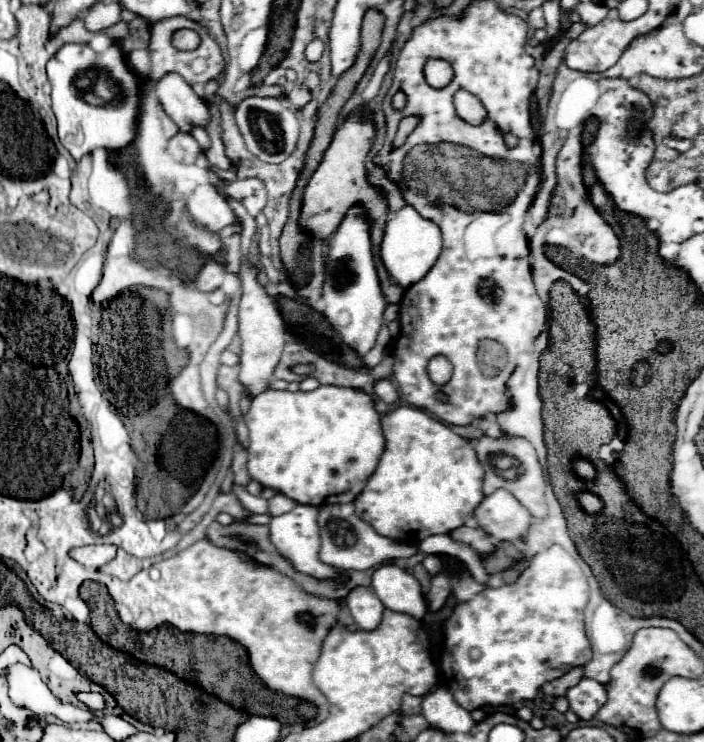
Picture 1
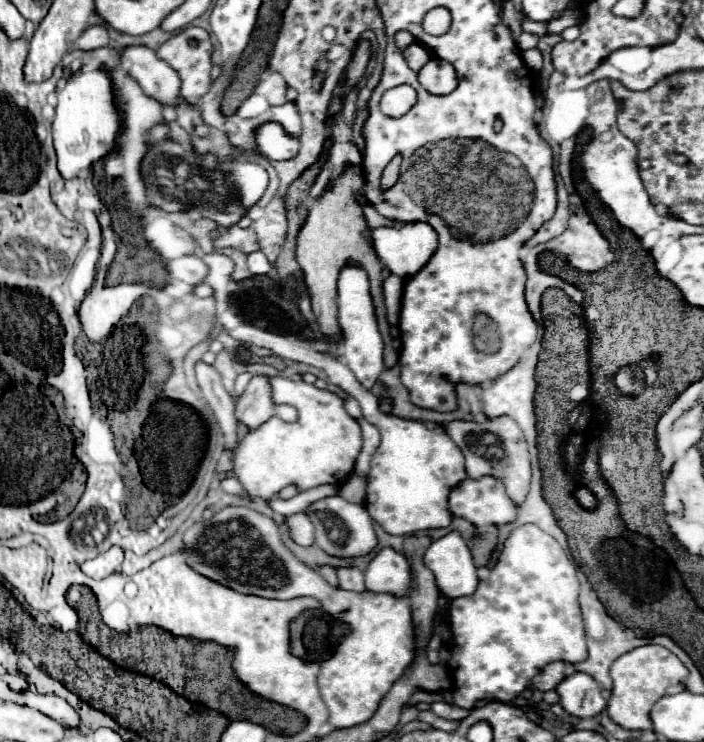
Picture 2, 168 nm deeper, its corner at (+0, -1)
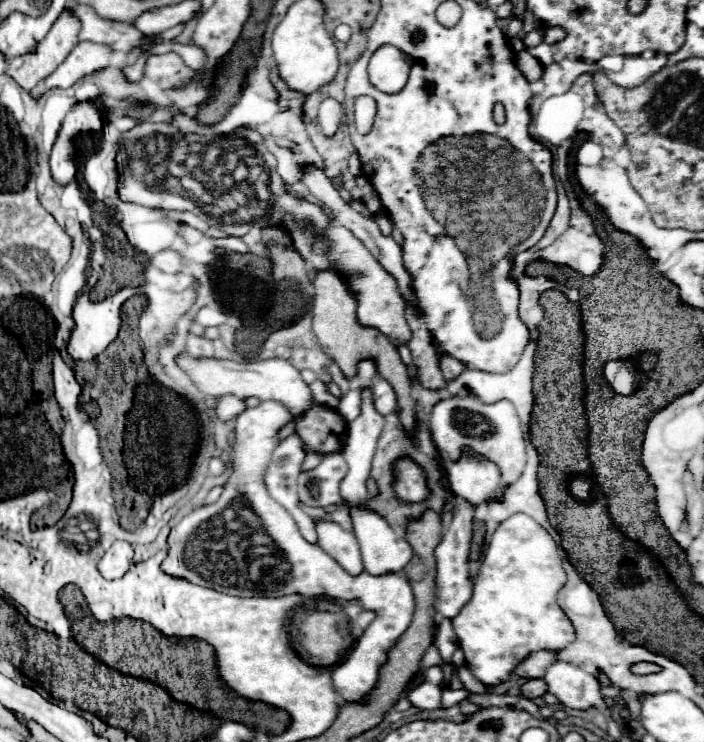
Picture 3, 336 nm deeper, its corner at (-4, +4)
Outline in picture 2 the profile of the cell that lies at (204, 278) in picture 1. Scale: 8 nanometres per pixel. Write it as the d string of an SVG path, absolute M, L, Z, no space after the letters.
M182 256L182 258L170 260L166 264L166 268L168 268L172 278L176 278L180 282L186 282L190 286L200 284L206 278L206 272L208 272L206 264L196 256Z

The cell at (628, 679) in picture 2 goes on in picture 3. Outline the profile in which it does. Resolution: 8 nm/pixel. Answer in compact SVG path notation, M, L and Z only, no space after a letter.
M640 661L640 663L632 663L632 673L636 675L648 675L648 673L658 673L660 665L652 663L652 661Z

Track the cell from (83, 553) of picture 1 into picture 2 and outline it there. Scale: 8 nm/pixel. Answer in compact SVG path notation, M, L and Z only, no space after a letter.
M112 546L110 550L106 550L104 554L98 554L92 560L86 560L82 564L82 572L88 574L94 580L102 580L108 578L110 574L114 574L118 570L118 566L124 560L124 552L120 546Z

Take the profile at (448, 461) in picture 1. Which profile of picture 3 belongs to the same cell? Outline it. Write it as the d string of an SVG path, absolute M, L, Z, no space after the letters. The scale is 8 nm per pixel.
M402 455L394 461L392 475L394 475L392 491L400 503L410 505L430 497L430 487L424 469L408 455Z

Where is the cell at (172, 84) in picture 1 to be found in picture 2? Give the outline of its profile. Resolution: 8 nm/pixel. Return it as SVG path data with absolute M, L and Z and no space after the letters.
M124 46L118 54L120 62L132 62L130 76L142 86L144 94L170 106L180 102L180 82L176 82L176 74L172 74L172 68L160 60L152 48Z

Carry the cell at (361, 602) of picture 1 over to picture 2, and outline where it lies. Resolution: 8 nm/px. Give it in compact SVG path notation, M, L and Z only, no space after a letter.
M342 566L342 568L336 568L336 574L338 574L338 582L340 582L340 588L344 590L366 590L364 588L364 572L358 570L356 566Z

